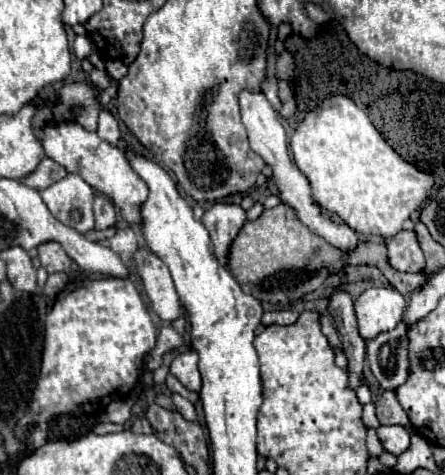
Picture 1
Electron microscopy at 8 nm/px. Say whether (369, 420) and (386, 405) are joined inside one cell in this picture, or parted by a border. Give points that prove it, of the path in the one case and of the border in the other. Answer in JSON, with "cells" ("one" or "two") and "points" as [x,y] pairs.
{"cells":"two","points":[[374,400],[376,415],[381,426]]}

